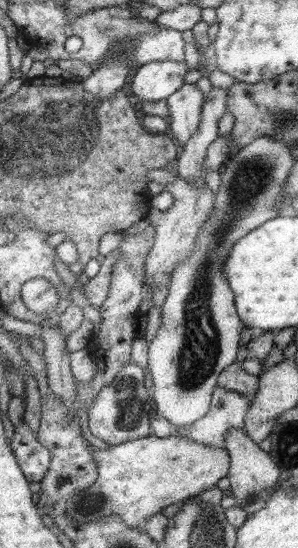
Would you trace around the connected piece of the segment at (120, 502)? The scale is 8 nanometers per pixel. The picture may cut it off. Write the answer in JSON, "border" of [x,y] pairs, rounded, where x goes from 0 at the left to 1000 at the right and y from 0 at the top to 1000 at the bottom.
{"border":[[[591,794],[560,797],[490,796],[460,803],[336,819],[312,814],[329,856],[326,878],[309,887],[252,901],[245,911],[221,916],[221,940],[255,951],[322,951],[342,942],[396,938],[436,962],[480,962],[500,943],[537,936],[550,925],[651,909],[691,892],[728,887],[732,878],[755,872],[779,850],[762,819],[695,814],[648,801]]]}

